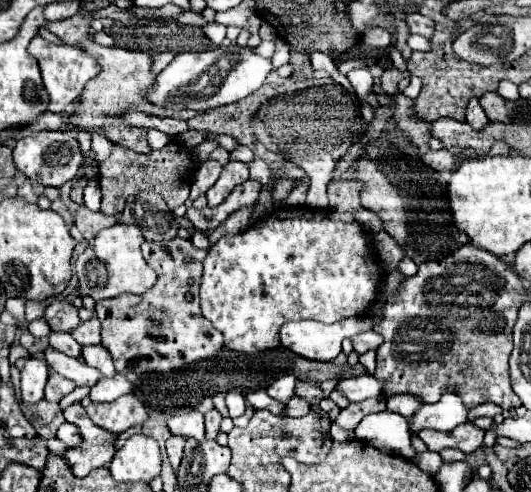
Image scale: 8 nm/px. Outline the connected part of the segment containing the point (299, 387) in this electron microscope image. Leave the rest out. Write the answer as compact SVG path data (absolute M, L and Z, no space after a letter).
M297 382L295 384L295 396L303 398L309 406L317 406L323 400L323 390L319 384L309 384L309 382Z

